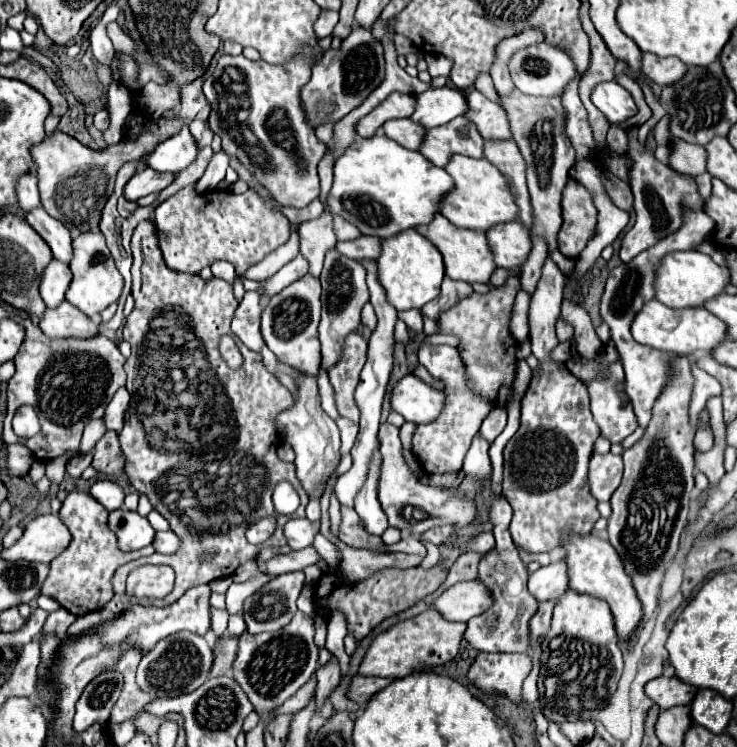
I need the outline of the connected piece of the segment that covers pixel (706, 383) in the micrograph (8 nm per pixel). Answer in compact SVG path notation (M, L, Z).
M689 355L689 361L693 365L693 375L695 375L695 387L693 387L693 399L691 399L691 423L695 425L697 423L697 415L699 411L707 405L707 401L715 395L721 395L721 385L715 377L707 375L705 371L701 371L697 365L695 365L695 355Z

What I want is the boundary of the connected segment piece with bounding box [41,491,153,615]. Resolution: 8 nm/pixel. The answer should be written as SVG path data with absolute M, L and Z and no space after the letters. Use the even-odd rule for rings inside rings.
M71 491L67 495L67 499L63 501L63 507L59 511L59 517L69 527L73 541L57 559L53 559L51 571L43 583L41 593L57 599L61 603L61 607L71 611L73 615L87 615L89 611L97 611L97 609L105 607L113 599L113 585L111 585L113 573L121 565L125 565L133 559L151 555L153 547L139 549L133 553L121 551L117 547L115 533L111 533L111 529L107 529L109 511L99 501L95 501L89 493L83 493L83 491Z

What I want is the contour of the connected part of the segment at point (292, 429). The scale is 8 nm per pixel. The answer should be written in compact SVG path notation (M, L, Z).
M295 373L295 379L299 383L295 405L277 417L277 431L293 447L293 451L297 455L297 459L295 459L297 479L301 481L309 499L313 499L313 497L321 499L327 489L327 481L329 481L331 473L337 469L339 459L341 459L339 429L335 425L335 421L321 409L319 393L317 393L317 379L301 375L301 373Z

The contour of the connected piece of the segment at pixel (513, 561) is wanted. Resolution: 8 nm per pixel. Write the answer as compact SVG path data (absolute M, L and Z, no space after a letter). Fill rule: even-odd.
M491 495L491 521L493 521L493 535L497 539L495 549L491 555L495 559L487 559L487 555L479 563L479 581L483 581L491 593L495 603L489 611L479 617L473 617L467 623L465 641L477 649L487 653L527 653L529 649L529 621L533 613L537 613L537 599L527 589L527 567L519 559L517 549L513 547L513 539L509 535L509 521L511 521L511 507L505 499Z

